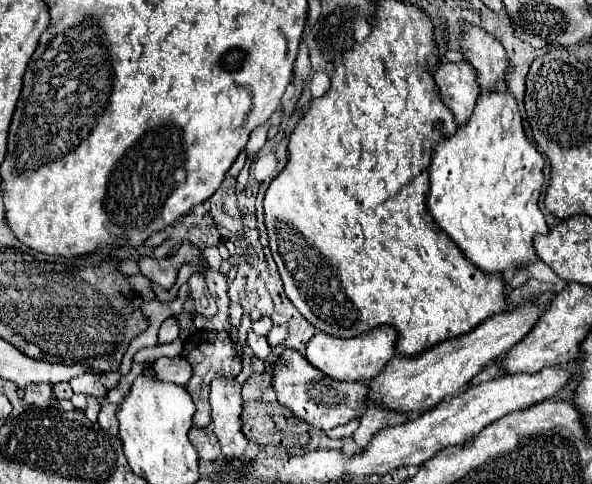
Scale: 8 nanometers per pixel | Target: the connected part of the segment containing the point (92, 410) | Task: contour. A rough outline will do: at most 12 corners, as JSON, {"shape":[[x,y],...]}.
{"shape":[[88,395],[84,413],[96,423],[100,413],[100,403],[96,397]]}

